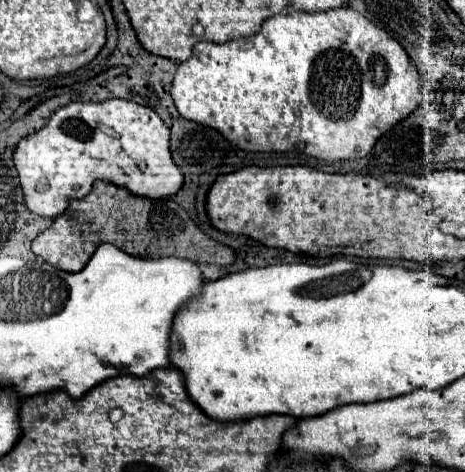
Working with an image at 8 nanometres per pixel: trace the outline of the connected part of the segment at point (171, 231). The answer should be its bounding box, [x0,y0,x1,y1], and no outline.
[33,181,235,271]

